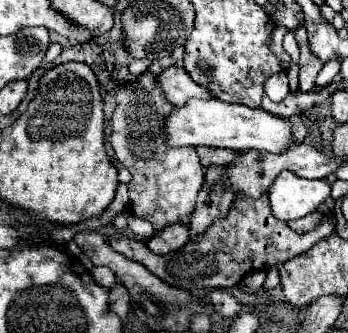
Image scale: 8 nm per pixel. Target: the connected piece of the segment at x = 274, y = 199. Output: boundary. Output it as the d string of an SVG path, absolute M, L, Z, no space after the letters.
M285 170L275 178L267 196L269 196L269 206L271 206L273 216L283 218L283 222L289 222L289 220L297 220L297 218L303 218L309 212L313 212L321 202L325 202L329 198L329 194L331 194L329 182L325 182L325 180L305 180L305 178L299 178L299 176Z

